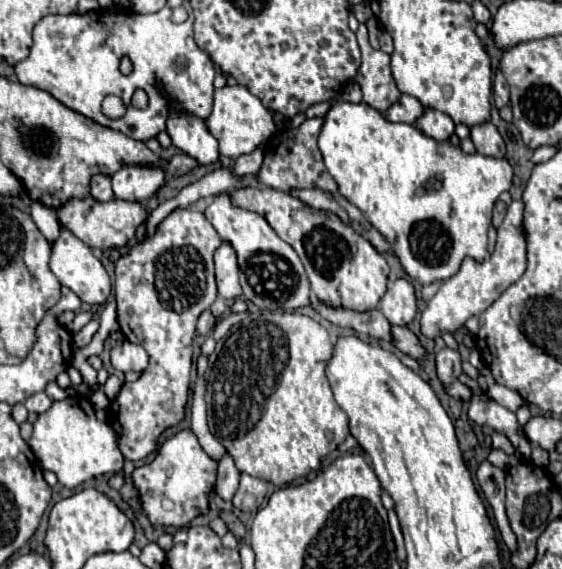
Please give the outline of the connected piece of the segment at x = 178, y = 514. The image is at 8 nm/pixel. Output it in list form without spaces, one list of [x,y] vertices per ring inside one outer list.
[[[180,431],[158,451],[156,459],[134,471],[142,507],[156,527],[182,527],[208,509],[208,493],[216,481],[216,463],[202,451],[192,431]]]

